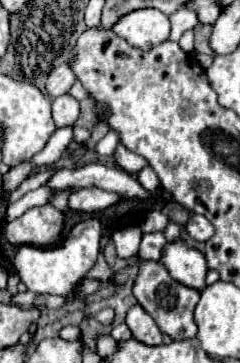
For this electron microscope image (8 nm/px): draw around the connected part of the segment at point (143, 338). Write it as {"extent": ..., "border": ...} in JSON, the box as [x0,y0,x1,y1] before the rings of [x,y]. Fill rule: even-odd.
{"extent":[127,304,163,346],"border":[[[135,304],[127,312],[127,326],[129,326],[133,338],[147,346],[159,346],[163,342],[163,334],[157,328],[155,320],[139,304]]]}

